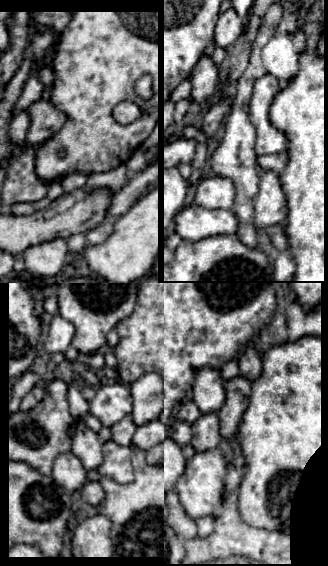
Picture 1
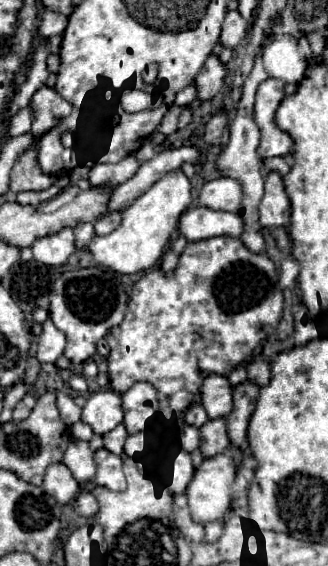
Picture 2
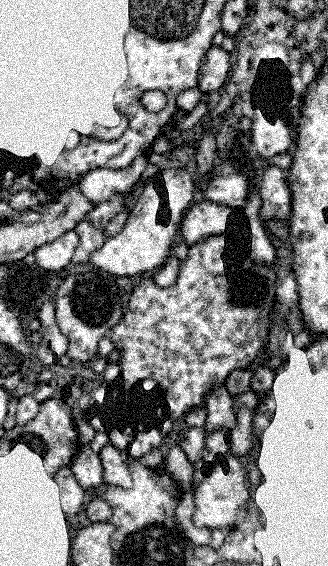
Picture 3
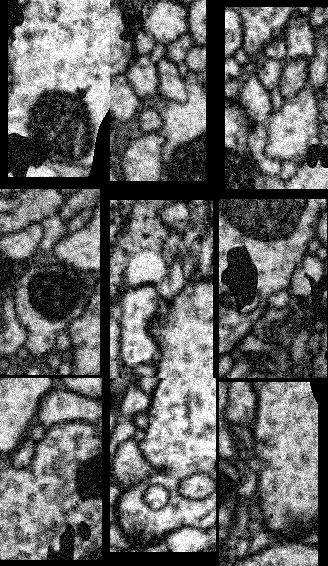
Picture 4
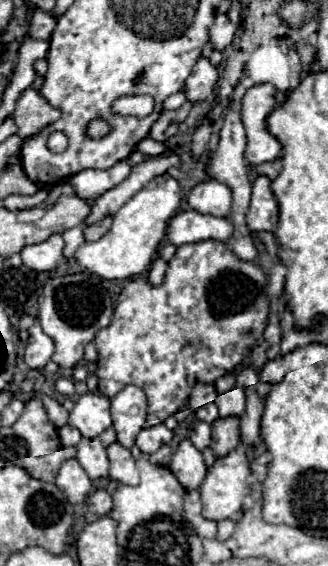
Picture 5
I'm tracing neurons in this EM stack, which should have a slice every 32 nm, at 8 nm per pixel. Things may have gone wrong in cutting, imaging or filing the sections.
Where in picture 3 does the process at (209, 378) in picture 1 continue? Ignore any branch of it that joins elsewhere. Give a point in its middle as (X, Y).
(219, 406)

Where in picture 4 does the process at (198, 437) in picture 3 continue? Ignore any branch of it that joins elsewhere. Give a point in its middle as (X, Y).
(270, 73)

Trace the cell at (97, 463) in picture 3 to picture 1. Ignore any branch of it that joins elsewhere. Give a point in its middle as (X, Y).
(86, 446)

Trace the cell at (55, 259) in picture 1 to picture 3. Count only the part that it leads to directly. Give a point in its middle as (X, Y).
(56, 257)

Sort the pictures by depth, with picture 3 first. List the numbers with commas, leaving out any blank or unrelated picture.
3, 4, 5, 2, 1

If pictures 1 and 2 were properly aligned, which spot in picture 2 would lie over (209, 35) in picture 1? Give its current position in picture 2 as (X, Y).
(213, 37)

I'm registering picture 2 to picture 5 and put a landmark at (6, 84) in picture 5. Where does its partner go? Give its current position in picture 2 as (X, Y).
(18, 79)

